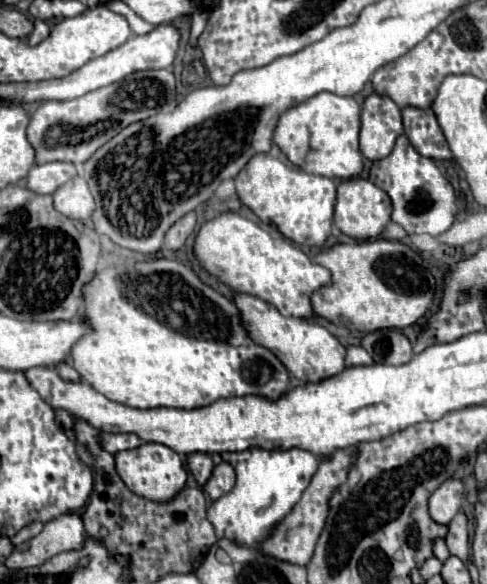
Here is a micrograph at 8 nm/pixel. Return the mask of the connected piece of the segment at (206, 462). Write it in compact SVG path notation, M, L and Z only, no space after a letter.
M199 452L189 454L189 456L187 456L187 464L189 464L191 474L193 474L195 480L199 482L199 486L203 486L203 484L211 478L211 472L213 472L213 468L215 468L211 456L209 456L209 454L199 454Z

